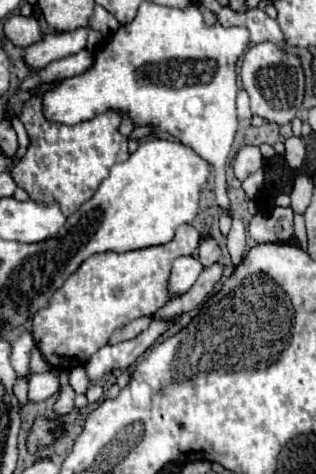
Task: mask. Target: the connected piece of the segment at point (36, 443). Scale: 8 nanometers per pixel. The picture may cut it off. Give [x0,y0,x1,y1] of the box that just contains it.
[28,419,58,451]

